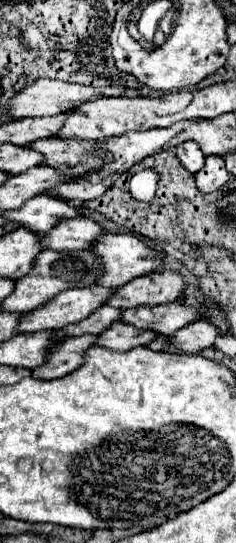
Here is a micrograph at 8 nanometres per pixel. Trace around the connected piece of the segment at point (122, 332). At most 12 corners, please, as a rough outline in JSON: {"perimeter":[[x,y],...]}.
{"perimeter":[[113,322],[95,346],[125,352],[157,334]]}

